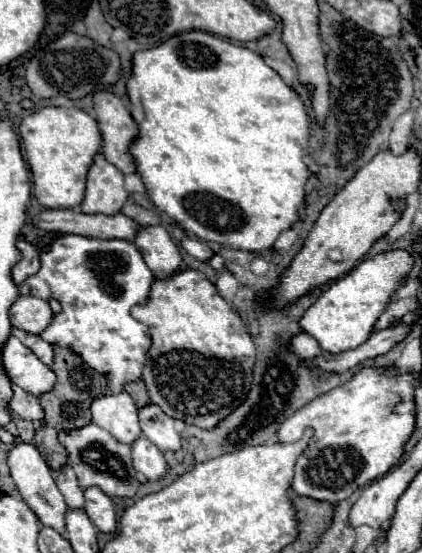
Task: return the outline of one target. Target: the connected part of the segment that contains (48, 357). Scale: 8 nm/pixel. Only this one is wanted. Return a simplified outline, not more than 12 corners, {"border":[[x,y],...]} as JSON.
{"border":[[25,335],[29,347],[47,367],[53,363],[53,347],[39,335]]}

